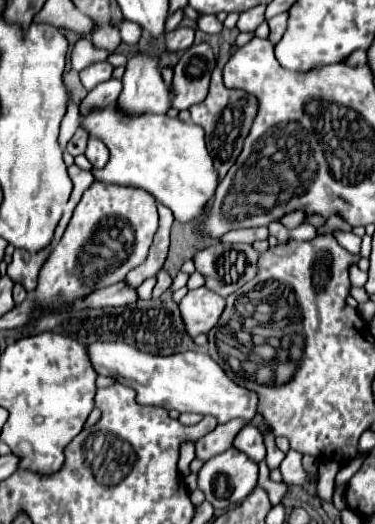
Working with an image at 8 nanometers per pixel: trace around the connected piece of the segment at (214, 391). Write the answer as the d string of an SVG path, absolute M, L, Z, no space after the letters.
M93 343L87 345L91 363L99 375L111 375L117 383L123 383L137 391L137 401L143 405L177 409L179 413L213 415L219 423L227 423L235 417L251 421L257 415L259 397L255 391L235 385L215 361L197 351L185 351L177 355L151 355L137 351L127 343Z

